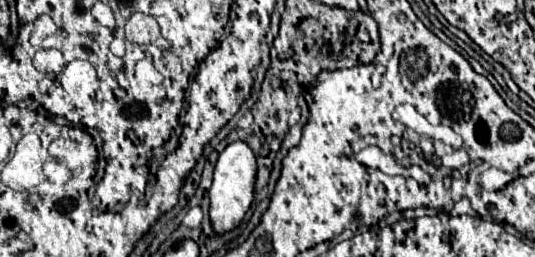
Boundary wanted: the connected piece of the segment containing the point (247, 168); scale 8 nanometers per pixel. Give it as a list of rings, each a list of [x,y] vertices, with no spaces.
[[[233,142],[221,152],[214,168],[213,182],[209,190],[209,216],[216,234],[230,232],[243,220],[253,200],[255,184],[255,156],[249,146],[233,146]]]

